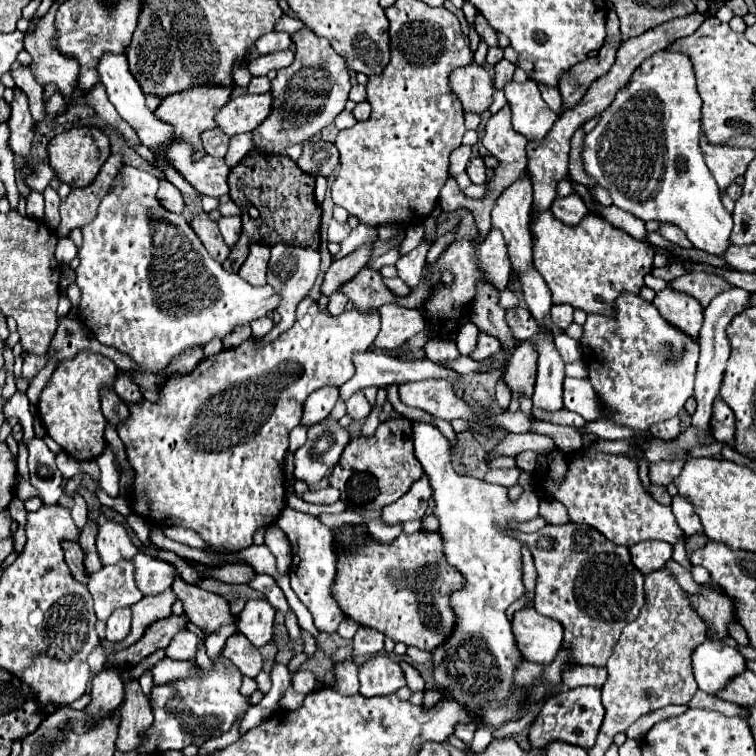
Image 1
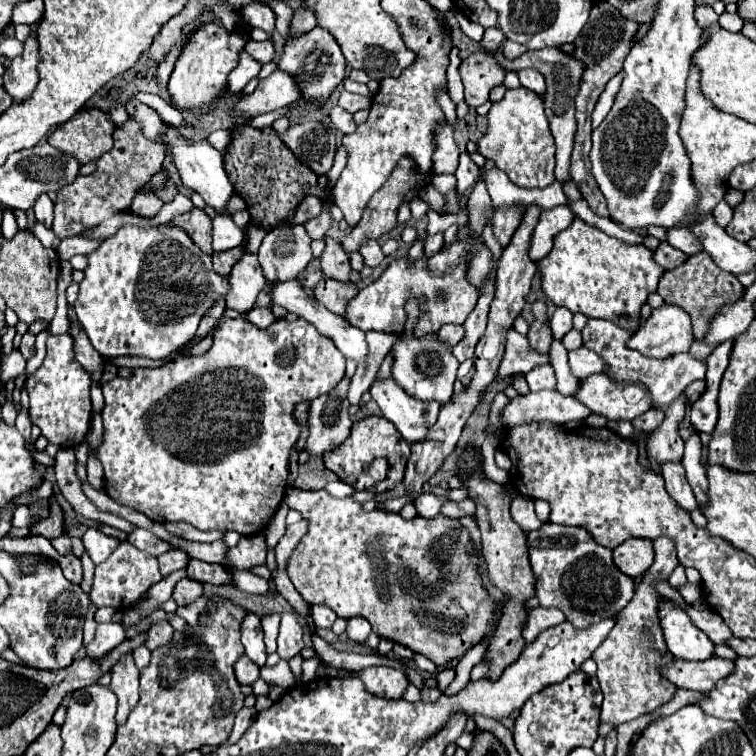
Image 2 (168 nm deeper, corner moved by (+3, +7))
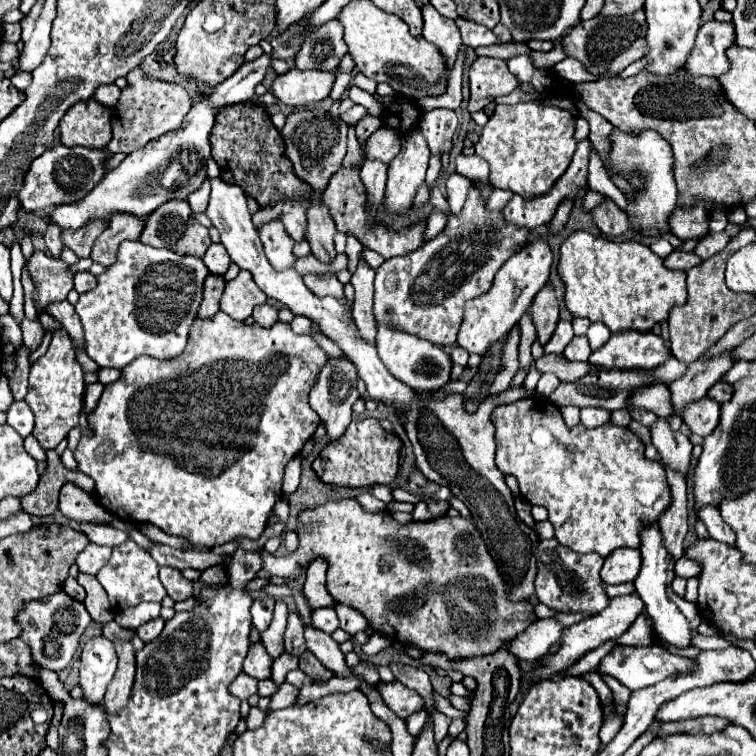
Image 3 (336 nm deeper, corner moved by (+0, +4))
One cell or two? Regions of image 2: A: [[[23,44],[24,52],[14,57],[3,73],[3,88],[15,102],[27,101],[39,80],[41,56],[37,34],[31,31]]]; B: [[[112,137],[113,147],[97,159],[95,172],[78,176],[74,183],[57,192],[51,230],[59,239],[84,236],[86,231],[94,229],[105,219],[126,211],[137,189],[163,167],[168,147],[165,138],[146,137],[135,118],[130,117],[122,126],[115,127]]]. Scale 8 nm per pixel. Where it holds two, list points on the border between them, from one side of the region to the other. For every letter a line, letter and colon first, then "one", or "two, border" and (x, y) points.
A: one
B: one

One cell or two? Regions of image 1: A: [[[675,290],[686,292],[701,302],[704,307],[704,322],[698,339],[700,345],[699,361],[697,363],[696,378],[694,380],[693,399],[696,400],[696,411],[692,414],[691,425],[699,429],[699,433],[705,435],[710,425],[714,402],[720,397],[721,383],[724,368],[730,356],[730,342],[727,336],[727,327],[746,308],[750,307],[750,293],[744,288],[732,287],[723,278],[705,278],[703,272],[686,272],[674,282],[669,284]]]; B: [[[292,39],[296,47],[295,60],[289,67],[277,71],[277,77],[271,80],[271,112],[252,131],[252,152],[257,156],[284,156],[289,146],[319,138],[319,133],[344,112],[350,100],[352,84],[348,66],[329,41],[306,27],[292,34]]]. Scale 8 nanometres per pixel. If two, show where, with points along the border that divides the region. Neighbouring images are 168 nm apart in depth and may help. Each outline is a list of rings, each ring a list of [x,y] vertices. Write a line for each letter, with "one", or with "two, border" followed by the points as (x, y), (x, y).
A: two, border (732, 287), (720, 291), (705, 307)
B: one

